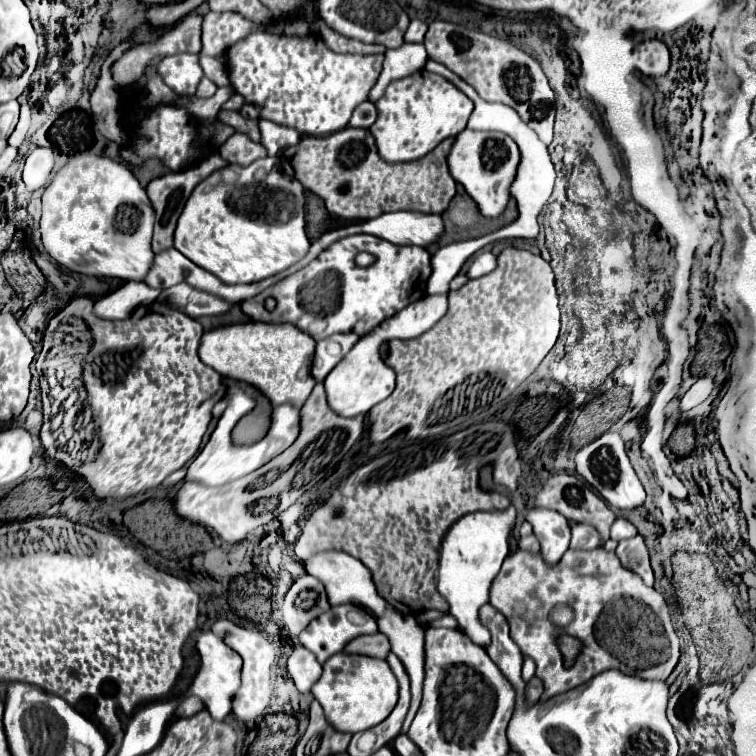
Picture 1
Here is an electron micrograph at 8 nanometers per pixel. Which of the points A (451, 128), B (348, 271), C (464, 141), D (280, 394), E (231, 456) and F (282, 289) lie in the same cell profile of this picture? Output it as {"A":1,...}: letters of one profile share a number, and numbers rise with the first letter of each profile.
{"A":1,"B":2,"C":3,"D":4,"E":5,"F":2}

